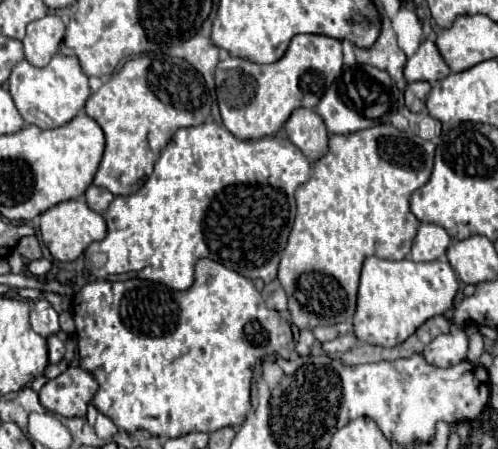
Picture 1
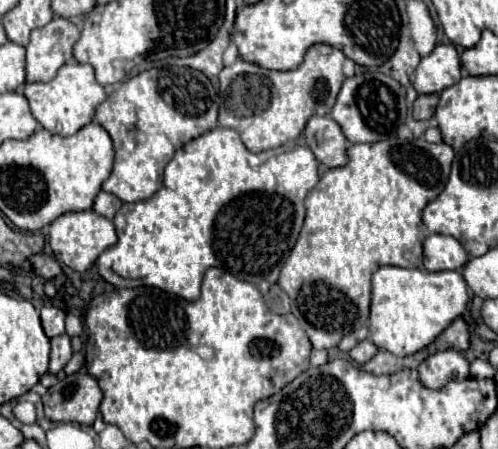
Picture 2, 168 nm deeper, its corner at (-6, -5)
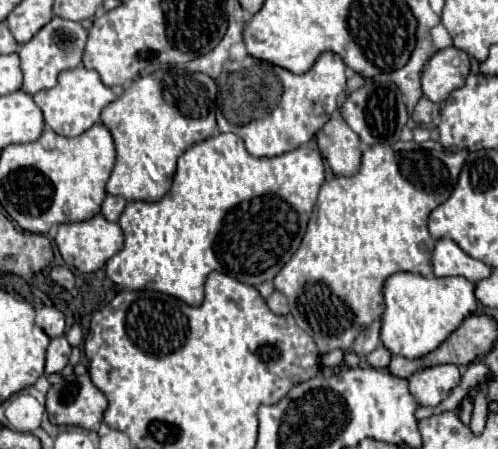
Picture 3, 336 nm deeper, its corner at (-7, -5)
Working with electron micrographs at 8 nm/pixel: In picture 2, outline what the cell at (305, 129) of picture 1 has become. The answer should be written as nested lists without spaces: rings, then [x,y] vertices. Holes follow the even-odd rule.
[[[313,115],[307,121],[303,137],[319,163],[327,167],[341,167],[347,163],[347,139],[331,117]]]

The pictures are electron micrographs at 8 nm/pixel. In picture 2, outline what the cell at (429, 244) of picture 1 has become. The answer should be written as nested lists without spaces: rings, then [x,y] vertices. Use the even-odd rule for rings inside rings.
[[[429,235],[423,243],[423,265],[429,271],[455,269],[461,271],[467,263],[467,253],[451,235]]]

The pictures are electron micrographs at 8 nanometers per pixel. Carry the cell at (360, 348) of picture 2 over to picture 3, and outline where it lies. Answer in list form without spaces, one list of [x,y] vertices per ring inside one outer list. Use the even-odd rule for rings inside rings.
[[[378,345],[376,351],[372,351],[370,355],[366,355],[366,361],[374,367],[374,369],[386,369],[388,363],[392,359],[392,353],[384,347],[384,345]]]

